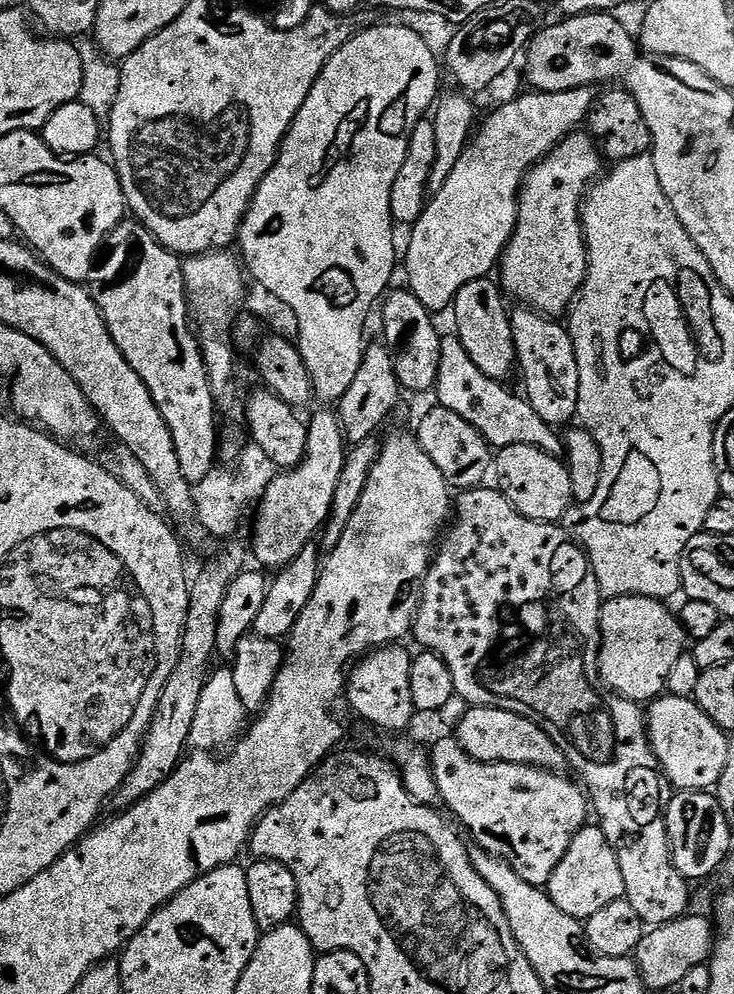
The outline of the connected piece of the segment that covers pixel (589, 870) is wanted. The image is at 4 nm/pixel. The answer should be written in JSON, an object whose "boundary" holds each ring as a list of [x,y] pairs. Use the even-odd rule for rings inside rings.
{"boundary":[[[585,826],[576,833],[574,842],[570,842],[570,850],[566,850],[562,862],[558,862],[554,874],[549,878],[546,891],[562,914],[573,916],[581,922],[598,914],[602,906],[625,899],[622,870],[618,866],[616,852],[600,827]]]}

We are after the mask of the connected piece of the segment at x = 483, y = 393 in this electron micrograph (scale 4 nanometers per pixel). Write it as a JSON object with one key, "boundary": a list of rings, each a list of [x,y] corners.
{"boundary":[[[445,335],[440,345],[442,354],[438,362],[438,378],[434,389],[434,396],[440,399],[437,400],[439,407],[454,410],[454,414],[466,418],[466,422],[470,422],[470,426],[474,426],[474,430],[478,430],[493,449],[525,444],[551,456],[565,455],[566,444],[562,436],[559,436],[561,433],[546,422],[542,422],[542,418],[534,414],[534,410],[523,395],[515,396],[510,389],[504,388],[508,386],[501,381],[486,378],[486,374],[482,374],[482,370],[478,370],[478,366],[470,362],[466,346],[462,346],[459,336]]]}

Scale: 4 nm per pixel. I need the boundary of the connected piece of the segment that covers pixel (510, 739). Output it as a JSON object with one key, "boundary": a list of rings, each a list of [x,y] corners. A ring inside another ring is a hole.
{"boundary":[[[479,706],[469,707],[468,713],[462,718],[462,722],[456,725],[454,735],[460,741],[468,756],[473,756],[473,758],[482,762],[490,762],[491,764],[525,764],[531,768],[546,768],[550,772],[558,773],[563,773],[566,768],[562,750],[558,750],[558,746],[554,746],[552,739],[532,720],[527,720],[526,717],[514,714],[510,710],[481,708]]]}

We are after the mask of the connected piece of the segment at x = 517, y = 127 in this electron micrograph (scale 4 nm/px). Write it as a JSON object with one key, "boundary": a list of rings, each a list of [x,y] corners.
{"boundary":[[[595,87],[587,88],[571,88],[570,90],[562,90],[561,92],[538,92],[528,90],[525,96],[516,96],[513,100],[505,102],[501,108],[493,110],[492,114],[479,125],[478,131],[475,133],[474,139],[469,143],[468,149],[462,154],[462,158],[458,158],[457,164],[454,166],[454,174],[450,174],[450,178],[446,178],[446,186],[442,186],[442,190],[438,190],[429,199],[424,206],[424,212],[416,223],[411,225],[410,232],[412,237],[408,240],[408,249],[402,252],[402,272],[408,275],[406,287],[409,292],[414,294],[414,298],[418,298],[418,302],[422,302],[422,306],[426,306],[426,310],[430,314],[437,314],[443,308],[451,309],[456,302],[458,290],[462,290],[462,286],[466,286],[466,282],[474,282],[475,280],[483,280],[491,277],[497,271],[500,257],[504,255],[504,249],[508,247],[508,240],[512,237],[512,231],[516,228],[516,206],[520,199],[520,189],[524,183],[524,177],[531,172],[535,164],[539,164],[545,156],[549,156],[555,150],[557,144],[562,143],[565,138],[571,136],[587,121],[589,112],[596,102],[598,95]]]}

